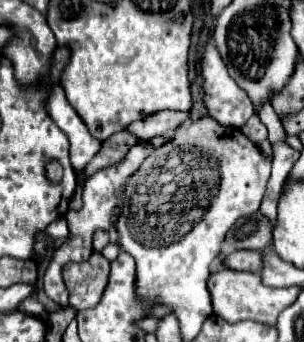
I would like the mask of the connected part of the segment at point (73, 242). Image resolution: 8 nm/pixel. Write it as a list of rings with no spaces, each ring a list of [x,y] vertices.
[[[138,144],[138,146],[134,146],[130,150],[130,154],[126,156],[126,162],[120,162],[118,166],[112,166],[108,170],[100,170],[98,174],[92,175],[85,181],[82,193],[82,210],[78,210],[78,212],[70,210],[66,214],[70,236],[68,236],[68,240],[58,250],[54,250],[54,256],[52,256],[50,264],[48,264],[48,270],[46,270],[46,276],[44,276],[44,284],[42,284],[44,290],[46,290],[46,296],[50,300],[54,300],[56,304],[60,304],[60,306],[66,306],[68,304],[68,288],[64,286],[64,280],[62,280],[62,268],[68,262],[84,262],[84,260],[90,258],[94,232],[96,230],[110,230],[110,226],[112,226],[112,212],[118,206],[118,196],[116,196],[118,188],[122,188],[124,182],[126,182],[126,178],[130,178],[142,166],[142,162],[148,158],[148,154],[152,150],[154,150],[152,146]]]

